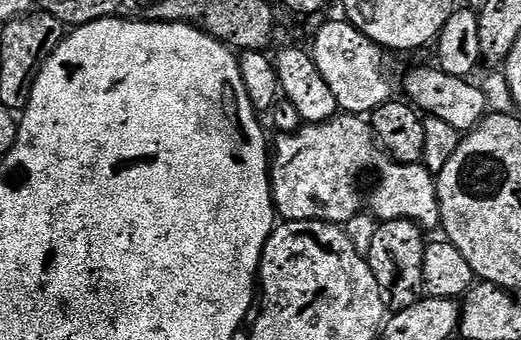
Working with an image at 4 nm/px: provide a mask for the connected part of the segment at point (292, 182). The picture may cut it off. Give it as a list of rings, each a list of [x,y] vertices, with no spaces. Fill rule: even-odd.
[[[338,113],[330,121],[301,126],[300,130],[295,131],[293,135],[280,135],[277,140],[277,143],[274,143],[274,154],[270,159],[270,178],[272,181],[272,202],[281,220],[322,221],[323,223],[348,225],[351,219],[356,219],[359,215],[368,214],[373,215],[376,221],[383,221],[385,219],[408,219],[411,223],[420,224],[421,228],[424,229],[429,229],[428,227],[434,227],[434,229],[440,227],[440,202],[438,201],[438,193],[436,192],[436,175],[420,163],[399,163],[397,159],[393,159],[377,143],[376,134],[372,132],[372,124],[367,118],[359,115]]]

